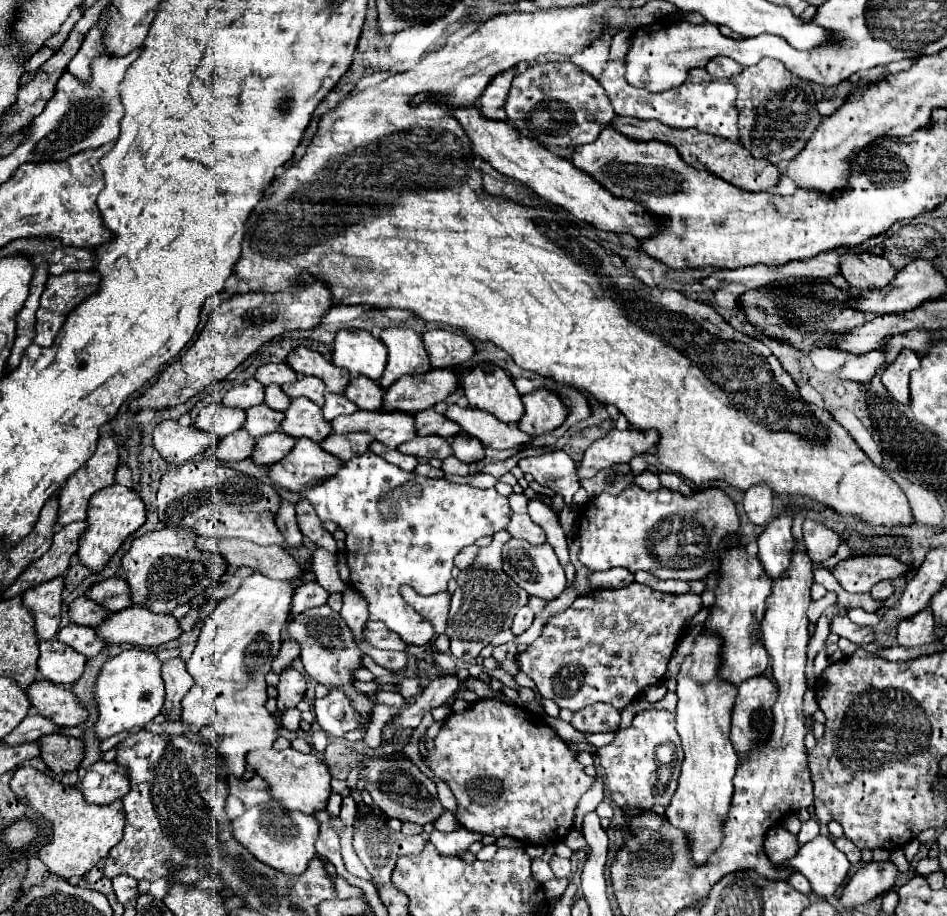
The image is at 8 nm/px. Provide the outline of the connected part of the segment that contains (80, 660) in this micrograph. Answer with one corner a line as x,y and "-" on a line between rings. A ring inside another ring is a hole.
57,638
41,642
39,650
39,672
43,674
43,678
63,686
73,686
81,678
87,662
83,654
77,654

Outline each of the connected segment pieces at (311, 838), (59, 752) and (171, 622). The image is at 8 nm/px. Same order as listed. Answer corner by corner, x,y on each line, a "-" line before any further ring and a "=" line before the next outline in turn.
269,800
265,804
247,808
245,814
231,822
233,836
245,846
259,862
281,870
285,874
301,874
307,870
311,858
315,858
315,840
319,834
319,822
313,814
287,810
281,802
=
63,734
43,736
39,740
39,746
41,746
41,758
55,774
77,770
85,752
83,740
63,736
=
129,606
121,612
109,614
109,618
97,628
97,634
109,644
129,642
135,646
161,646
175,640
181,634
179,622
171,614
153,614
141,606

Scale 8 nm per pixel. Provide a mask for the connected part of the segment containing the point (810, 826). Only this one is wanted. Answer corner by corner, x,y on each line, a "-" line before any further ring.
805,820
805,822
801,824
801,832
797,834
799,846
803,846
803,844
809,842
809,840
813,840
817,834
819,834
819,824
817,824
815,820

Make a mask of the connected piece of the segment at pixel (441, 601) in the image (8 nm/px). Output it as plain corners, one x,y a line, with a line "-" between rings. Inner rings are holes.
404,585
404,589
399,591
407,604
415,608
421,616
425,616
435,626
437,634
445,632
449,602
451,602
449,592
441,592
441,594
433,594
433,596
421,596
408,585

